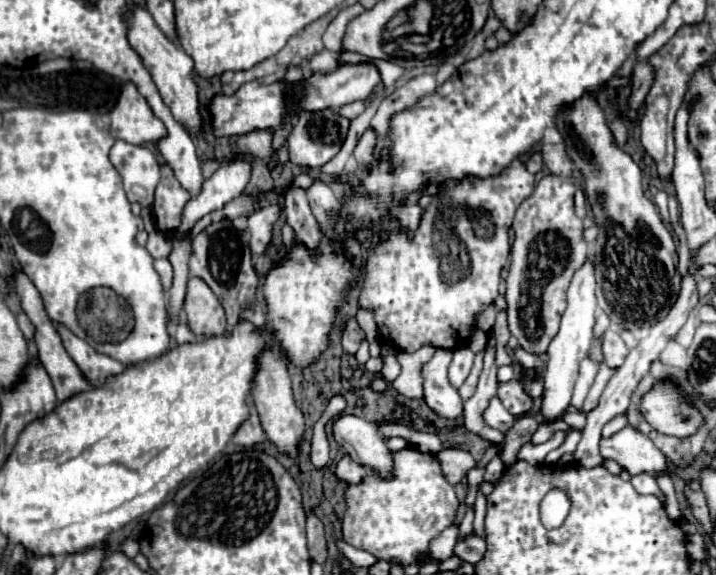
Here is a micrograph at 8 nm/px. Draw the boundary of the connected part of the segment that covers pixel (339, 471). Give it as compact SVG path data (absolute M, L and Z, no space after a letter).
M343 455L335 469L335 475L345 483L357 483L361 481L361 477L365 477L365 473L367 473L367 467L361 463L355 463L349 455Z

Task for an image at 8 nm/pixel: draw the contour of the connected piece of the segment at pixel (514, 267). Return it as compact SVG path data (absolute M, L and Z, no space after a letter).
M545 175L537 183L531 197L521 203L521 207L517 209L515 221L513 221L515 243L511 249L511 269L507 277L507 295L505 295L507 297L507 319L509 319L511 335L517 337L517 343L525 351L535 353L535 355L545 353L549 343L557 335L561 313L567 307L565 291L569 287L573 273L587 261L587 255L589 255L589 245L583 239L583 221L575 215L575 209L573 209L573 195L577 187L571 181L567 181L567 177L565 181L559 181L559 179L561 177L557 175Z

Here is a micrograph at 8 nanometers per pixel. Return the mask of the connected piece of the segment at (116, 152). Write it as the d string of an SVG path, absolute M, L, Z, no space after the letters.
M115 141L109 159L123 177L127 199L139 201L143 207L153 205L153 191L159 183L159 163L155 155L147 147Z

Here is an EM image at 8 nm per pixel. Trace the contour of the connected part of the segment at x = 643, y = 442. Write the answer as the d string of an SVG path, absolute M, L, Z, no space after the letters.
M625 427L607 439L607 459L615 459L629 475L649 473L653 479L657 479L661 473L669 473L667 457L651 443L649 437L645 437L643 433L631 429L631 427Z

